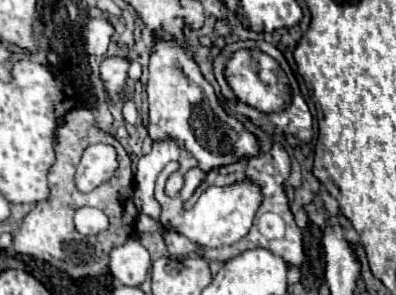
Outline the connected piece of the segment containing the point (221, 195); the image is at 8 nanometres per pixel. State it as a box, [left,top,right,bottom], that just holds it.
[156,162,260,248]

